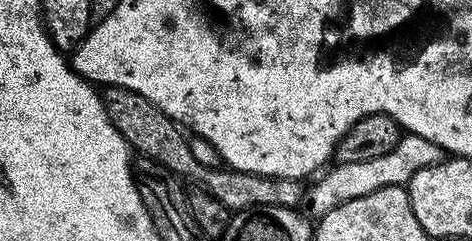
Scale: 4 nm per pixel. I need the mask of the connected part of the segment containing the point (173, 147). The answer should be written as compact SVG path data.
M105 87L103 91L107 117L119 129L119 133L129 142L130 148L140 158L150 159L173 175L180 177L186 184L196 185L206 195L213 195L215 201L223 201L231 213L246 211L248 207L291 207L296 208L297 202L304 200L306 188L300 179L284 179L257 173L243 173L232 170L224 165L205 167L195 159L190 147L190 140L185 139L186 132L159 105L151 105L147 97L139 97L131 89L122 87Z

